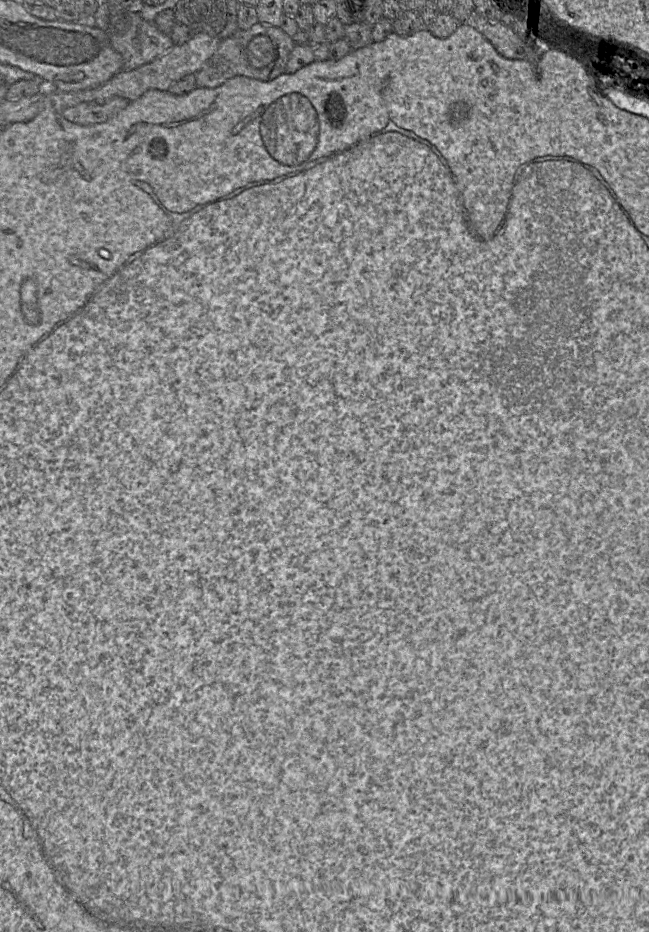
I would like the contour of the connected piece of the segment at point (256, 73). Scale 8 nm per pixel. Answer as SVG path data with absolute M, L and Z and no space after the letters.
M258 22L246 31L238 30L222 40L213 56L195 73L196 87L215 88L236 76L271 81L286 73L286 65L295 46L292 37L280 27Z

